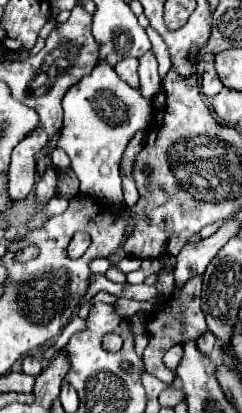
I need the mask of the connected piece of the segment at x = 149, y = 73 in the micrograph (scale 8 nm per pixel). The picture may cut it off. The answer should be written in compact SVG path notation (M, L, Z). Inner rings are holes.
M151 50L139 58L139 86L145 98L155 98L157 92L161 90L161 80L157 74L157 60Z

